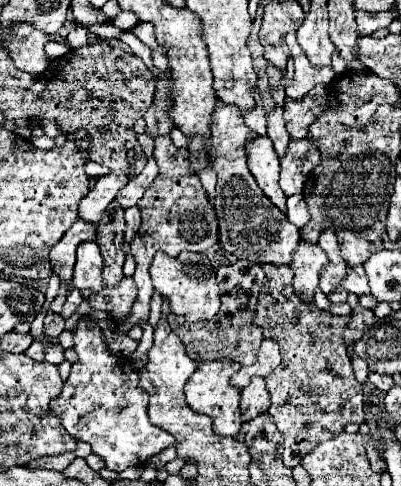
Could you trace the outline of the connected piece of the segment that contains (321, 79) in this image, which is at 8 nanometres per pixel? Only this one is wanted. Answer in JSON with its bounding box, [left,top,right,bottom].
[286,32,336,98]

